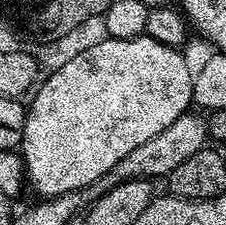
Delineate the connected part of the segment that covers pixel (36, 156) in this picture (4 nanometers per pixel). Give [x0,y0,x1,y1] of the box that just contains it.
[19,36,194,199]

